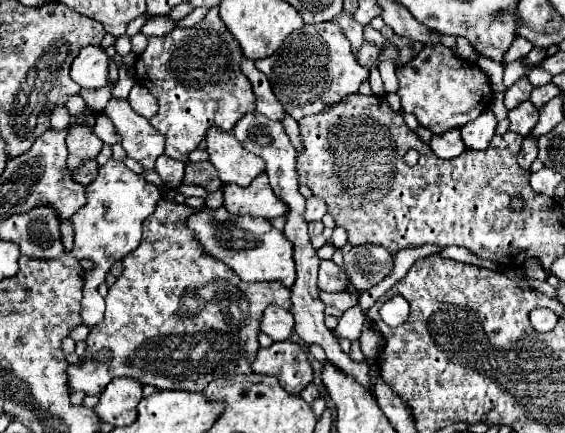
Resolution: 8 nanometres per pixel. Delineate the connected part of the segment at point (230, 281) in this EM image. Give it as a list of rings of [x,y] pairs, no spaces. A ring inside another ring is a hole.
[[[161,200],[155,214],[151,214],[145,222],[143,222],[143,238],[141,238],[141,244],[123,258],[123,274],[115,280],[115,284],[109,288],[109,294],[105,296],[105,302],[107,302],[107,310],[105,310],[105,318],[101,324],[93,326],[91,328],[91,334],[89,338],[85,340],[87,344],[87,350],[81,358],[79,364],[71,364],[67,368],[67,374],[69,374],[69,388],[71,392],[85,392],[85,394],[95,394],[99,396],[99,392],[105,390],[105,386],[113,380],[113,378],[119,378],[119,376],[125,376],[125,378],[133,378],[137,380],[139,384],[151,384],[155,386],[157,390],[187,390],[187,392],[203,392],[203,388],[213,382],[215,378],[221,378],[221,376],[227,376],[227,374],[249,374],[251,372],[251,364],[255,360],[255,354],[259,350],[259,342],[257,342],[257,334],[259,334],[259,322],[263,318],[263,310],[269,306],[269,304],[277,304],[281,308],[291,308],[291,290],[287,290],[283,284],[279,282],[243,282],[239,280],[239,276],[223,262],[219,262],[217,258],[211,258],[211,254],[207,254],[203,250],[203,246],[199,244],[199,240],[195,238],[195,232],[187,228],[187,218],[195,212],[195,208],[191,206],[185,206],[185,204],[175,204],[175,202],[165,202]]]

